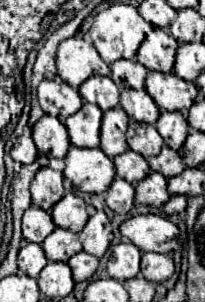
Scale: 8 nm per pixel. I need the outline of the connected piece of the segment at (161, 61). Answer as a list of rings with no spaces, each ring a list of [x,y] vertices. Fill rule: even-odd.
[[[153,28],[137,50],[137,62],[143,64],[147,70],[165,74],[173,70],[175,52],[177,52],[177,40],[163,28]]]

